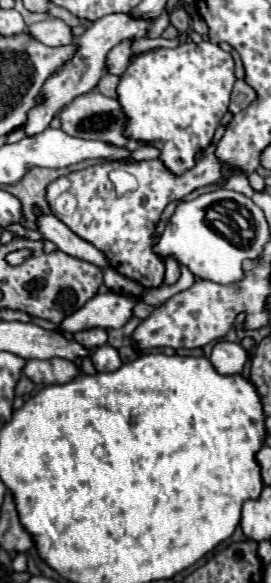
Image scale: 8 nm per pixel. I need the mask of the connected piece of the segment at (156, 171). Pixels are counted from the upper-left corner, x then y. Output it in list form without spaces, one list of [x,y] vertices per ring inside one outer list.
[[[212,143],[204,151],[202,159],[188,173],[184,173],[184,177],[172,177],[172,173],[168,173],[168,169],[164,169],[164,165],[160,165],[158,159],[128,163],[128,169],[136,177],[138,189],[134,193],[124,195],[122,199],[118,199],[114,193],[114,185],[108,179],[106,163],[92,165],[82,171],[74,171],[70,175],[56,179],[54,183],[48,185],[46,199],[50,205],[54,205],[58,195],[62,195],[62,193],[74,195],[78,205],[72,213],[64,215],[64,213],[58,213],[54,207],[52,207],[52,213],[62,223],[66,223],[78,237],[82,237],[84,241],[92,243],[98,251],[102,251],[106,255],[110,267],[114,267],[124,277],[140,283],[142,287],[152,289],[152,287],[160,287],[164,281],[164,261],[160,257],[156,257],[156,253],[152,253],[150,235],[154,231],[156,221],[160,219],[162,211],[166,209],[166,205],[170,201],[182,199],[198,187],[220,181],[224,177],[224,171],[222,171],[224,163],[216,157],[216,143]]]

